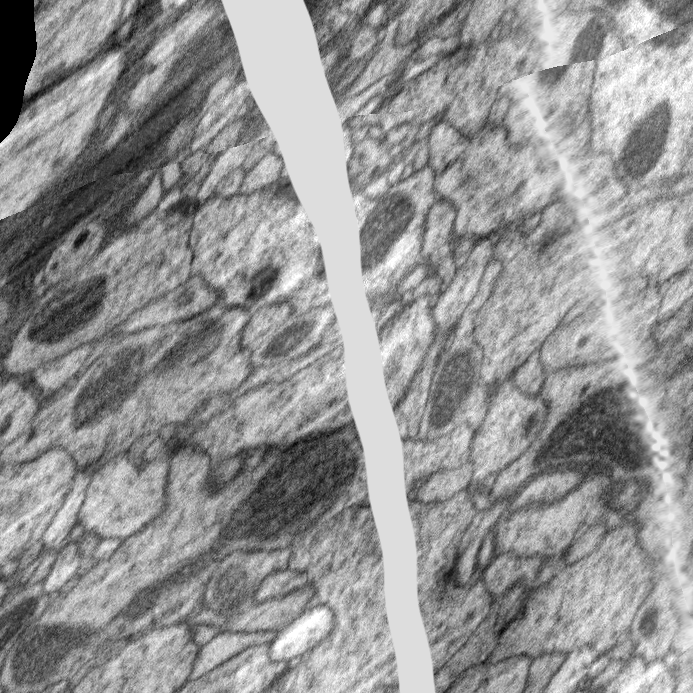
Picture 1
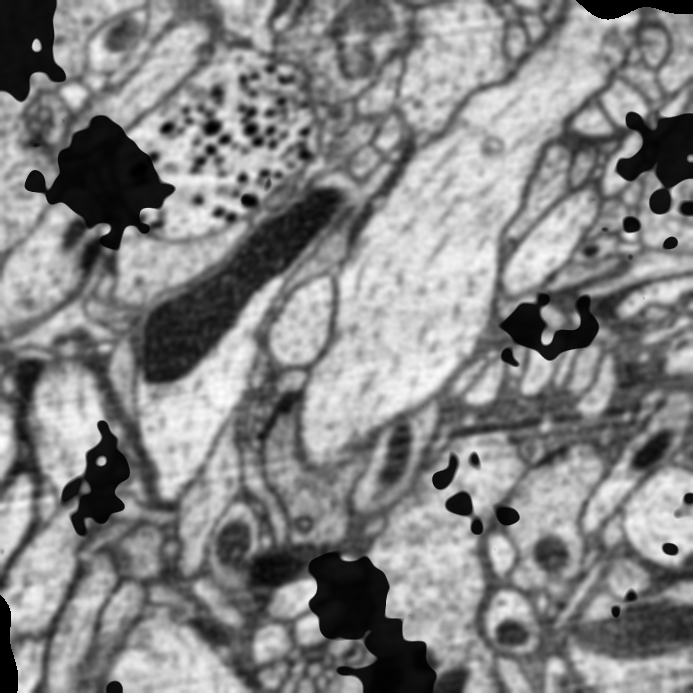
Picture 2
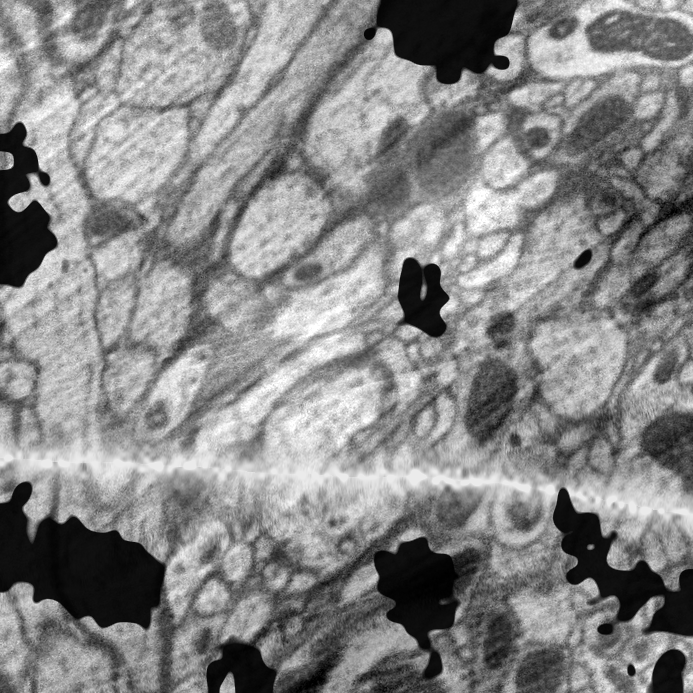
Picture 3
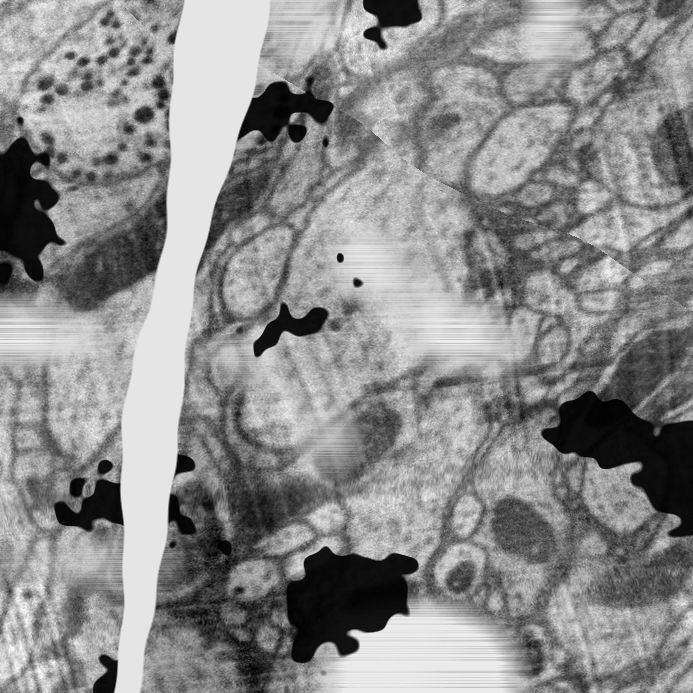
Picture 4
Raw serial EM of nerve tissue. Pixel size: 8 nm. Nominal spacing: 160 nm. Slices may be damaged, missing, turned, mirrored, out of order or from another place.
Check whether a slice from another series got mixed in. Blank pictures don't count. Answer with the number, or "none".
1

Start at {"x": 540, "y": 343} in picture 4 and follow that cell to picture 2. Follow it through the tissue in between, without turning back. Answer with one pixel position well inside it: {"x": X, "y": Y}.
{"x": 588, "y": 363}

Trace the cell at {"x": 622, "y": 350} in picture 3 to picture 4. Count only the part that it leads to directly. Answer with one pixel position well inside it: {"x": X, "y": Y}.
{"x": 623, "y": 480}

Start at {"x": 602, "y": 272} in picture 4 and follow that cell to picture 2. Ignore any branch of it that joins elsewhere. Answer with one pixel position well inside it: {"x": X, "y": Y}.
{"x": 673, "y": 291}

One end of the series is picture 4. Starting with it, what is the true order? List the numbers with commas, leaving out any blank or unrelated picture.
4, 2, 3

